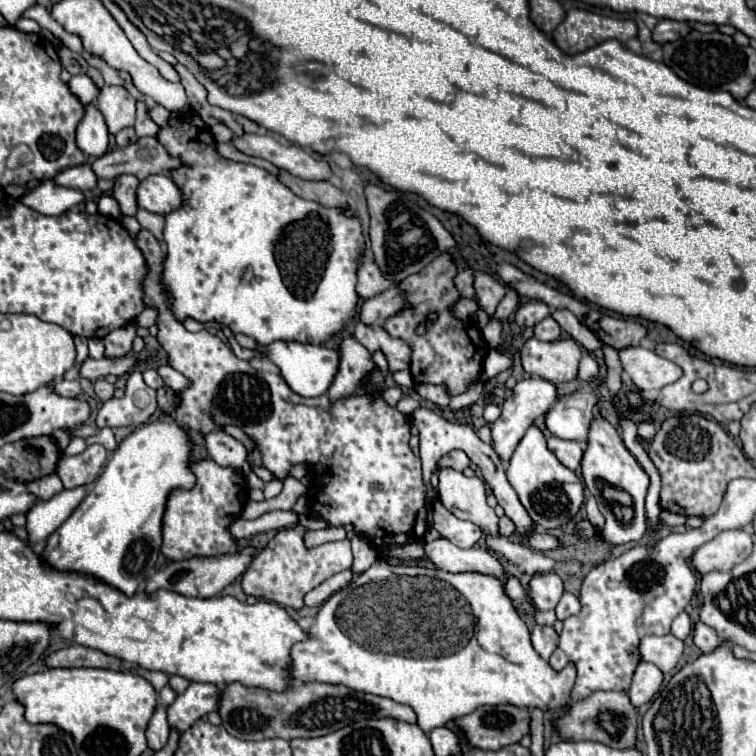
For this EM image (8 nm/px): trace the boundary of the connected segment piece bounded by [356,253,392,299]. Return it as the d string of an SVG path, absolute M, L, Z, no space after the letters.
M366 253L362 255L360 259L360 265L358 265L358 285L356 285L356 291L362 299L370 299L382 291L386 291L392 283L382 275L380 267L374 263L374 259L370 259Z

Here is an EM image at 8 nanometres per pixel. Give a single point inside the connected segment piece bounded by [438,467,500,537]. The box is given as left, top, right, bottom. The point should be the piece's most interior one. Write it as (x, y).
(465, 496)

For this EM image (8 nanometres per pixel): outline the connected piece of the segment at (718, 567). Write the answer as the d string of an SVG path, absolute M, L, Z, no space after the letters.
M730 529L716 535L712 541L702 545L694 557L692 565L700 575L710 571L730 571L734 565L748 559L752 551L752 537L742 529Z

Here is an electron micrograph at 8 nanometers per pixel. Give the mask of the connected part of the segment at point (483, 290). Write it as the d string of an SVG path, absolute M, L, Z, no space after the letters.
M474 271L474 291L476 291L476 301L478 305L492 315L496 305L500 303L500 299L504 297L506 289L488 273L482 271Z

